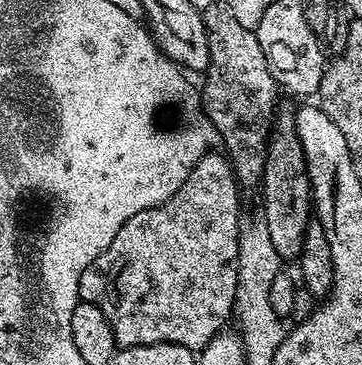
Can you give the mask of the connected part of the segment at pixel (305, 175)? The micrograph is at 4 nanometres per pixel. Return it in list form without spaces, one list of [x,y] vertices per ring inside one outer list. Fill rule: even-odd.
[[[291,105],[276,111],[272,121],[272,129],[265,150],[265,167],[259,183],[261,190],[261,206],[265,209],[263,225],[267,236],[271,236],[271,244],[275,244],[275,252],[283,260],[300,259],[303,248],[303,232],[311,221],[311,191],[309,173],[303,156],[303,144],[297,135],[295,120],[297,115]]]

